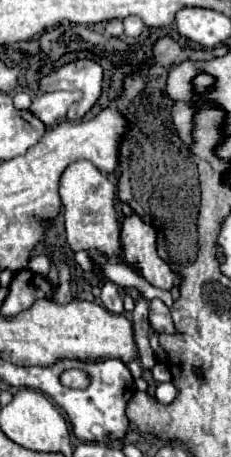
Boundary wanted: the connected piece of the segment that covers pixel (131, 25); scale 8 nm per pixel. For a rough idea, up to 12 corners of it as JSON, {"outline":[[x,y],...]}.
{"outline":[[137,16],[123,20],[125,36],[139,36],[143,32],[143,20]]}

